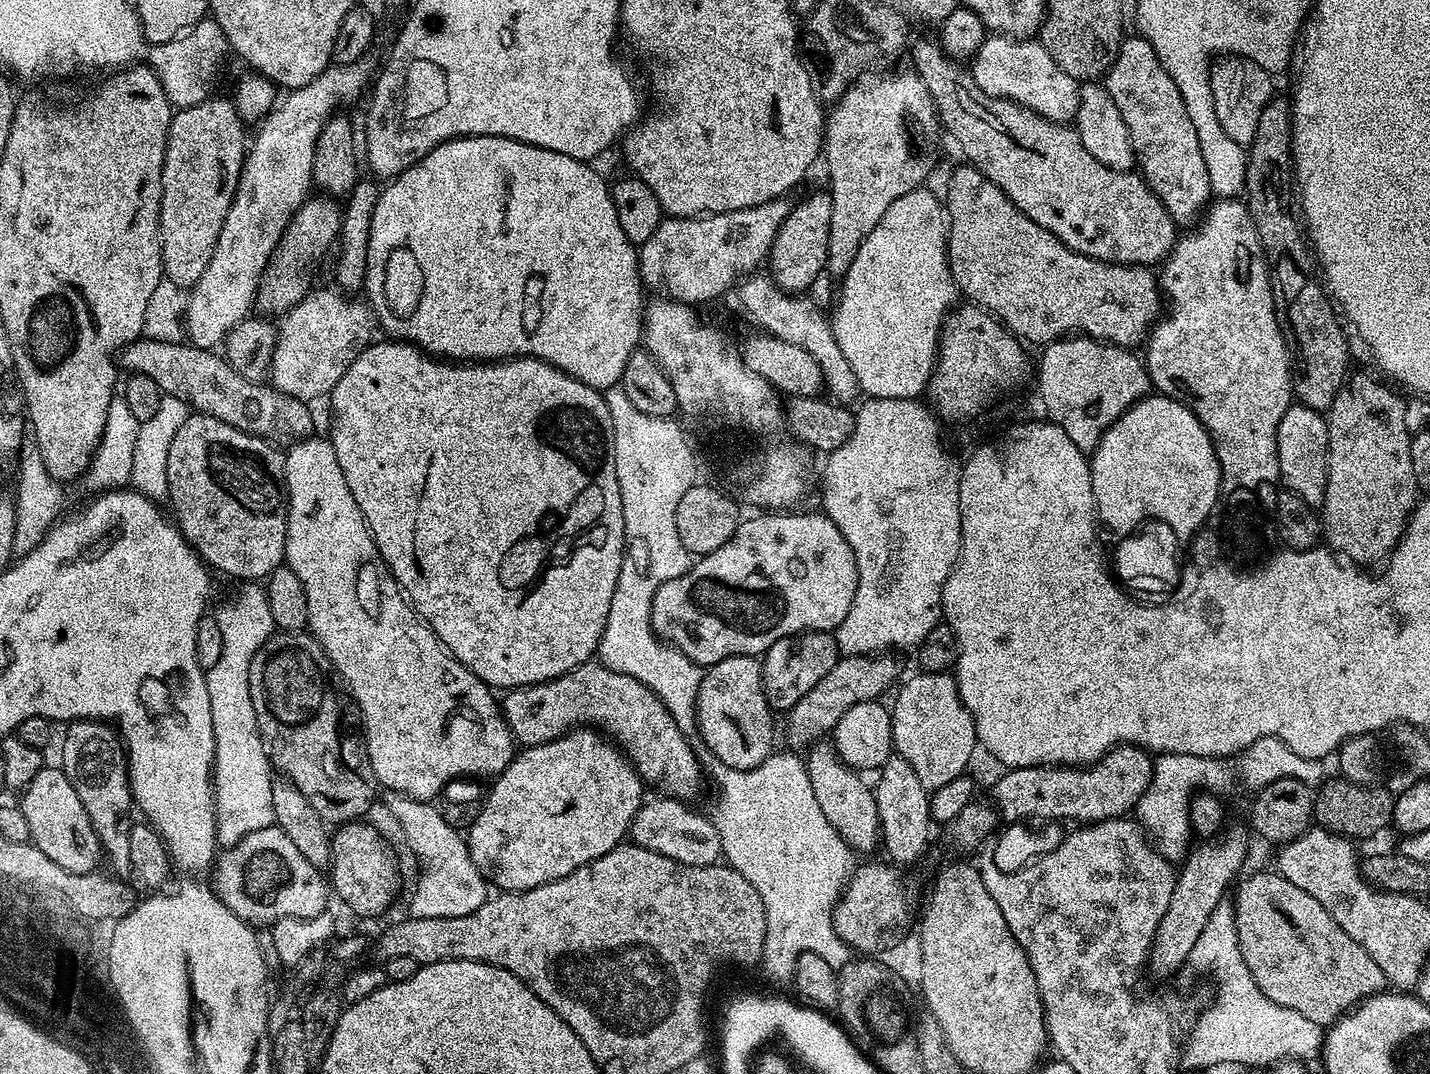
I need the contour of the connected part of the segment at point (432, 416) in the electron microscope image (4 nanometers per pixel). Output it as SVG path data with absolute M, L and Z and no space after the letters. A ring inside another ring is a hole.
M384 338L381 344L379 342L369 344L360 352L358 358L354 358L346 374L342 374L342 378L338 378L338 382L332 387L331 400L330 439L334 446L334 454L338 454L338 466L342 466L342 474L346 474L346 486L350 486L350 494L354 494L354 502L358 502L362 510L374 542L382 558L388 563L389 570L392 571L392 579L400 585L401 592L408 597L408 603L416 609L421 620L452 651L453 656L459 658L489 688L511 690L525 688L531 684L545 684L547 680L558 678L580 664L589 663L597 655L600 639L606 630L606 617L610 615L610 598L614 598L614 586L618 586L618 574L622 570L624 561L624 519L622 518L622 494L614 466L614 426L610 422L610 410L604 401L604 392L601 389L586 386L581 380L576 380L570 374L558 370L553 364L548 364L544 360L535 360L532 356L518 356L495 362L445 362L443 359L433 358L426 354L424 349L417 348L411 342Z

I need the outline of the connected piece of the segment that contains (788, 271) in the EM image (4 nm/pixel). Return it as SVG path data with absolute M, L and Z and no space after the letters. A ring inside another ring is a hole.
M821 190L808 196L800 205L793 207L782 222L772 243L770 275L783 292L804 294L808 287L825 271L828 263L828 231L830 230L830 206L832 197Z

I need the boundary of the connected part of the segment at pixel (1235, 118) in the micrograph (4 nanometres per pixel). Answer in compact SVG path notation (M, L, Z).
M1229 56L1217 59L1210 68L1210 90L1214 94L1214 114L1226 130L1229 138L1245 146L1254 142L1258 130L1258 118L1268 101L1273 99L1273 77L1262 66L1250 62L1245 56Z

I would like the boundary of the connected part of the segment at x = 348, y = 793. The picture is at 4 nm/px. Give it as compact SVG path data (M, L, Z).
M277 631L252 659L250 698L254 702L258 730L268 755L268 763L283 779L289 780L291 784L298 786L298 790L302 790L302 794L306 794L306 802L310 802L310 806L318 810L323 820L339 826L349 820L367 817L367 812L372 808L373 785L368 785L354 769L347 768L340 757L340 700L336 697L336 688L332 685L331 678L328 677L327 664L328 655L315 636L307 631Z

